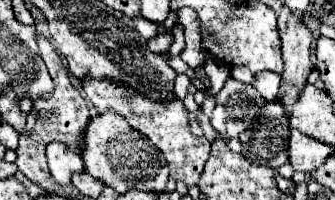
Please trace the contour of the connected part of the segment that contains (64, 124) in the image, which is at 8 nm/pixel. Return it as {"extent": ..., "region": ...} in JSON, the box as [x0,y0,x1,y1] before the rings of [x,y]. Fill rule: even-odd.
{"extent":[17,30,89,184],"region":[[[41,30],[35,32],[35,38],[37,38],[37,44],[39,44],[39,56],[43,58],[43,62],[47,64],[49,68],[49,74],[55,82],[55,88],[51,94],[45,94],[41,96],[35,104],[33,104],[33,110],[29,112],[27,116],[27,126],[25,126],[25,132],[21,134],[19,138],[19,148],[17,148],[17,166],[19,170],[33,182],[37,184],[43,184],[47,178],[49,178],[49,168],[47,168],[47,160],[45,160],[45,146],[51,142],[51,140],[57,140],[57,142],[63,142],[65,146],[69,146],[71,150],[81,150],[83,148],[83,142],[81,142],[81,136],[83,136],[83,126],[87,126],[89,122],[89,106],[87,106],[87,100],[83,98],[83,94],[73,86],[71,78],[69,78],[69,70],[65,68],[59,52],[53,48],[53,44],[41,34]]]}

